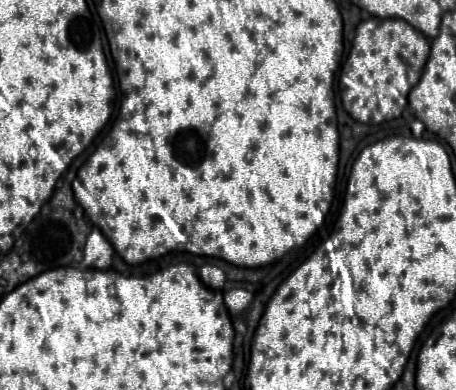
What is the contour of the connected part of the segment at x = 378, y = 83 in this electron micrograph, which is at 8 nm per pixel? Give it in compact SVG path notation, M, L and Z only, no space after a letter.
M372 17L356 27L352 49L340 71L340 97L344 109L362 123L382 123L400 117L410 89L418 83L430 55L430 41L402 19Z

